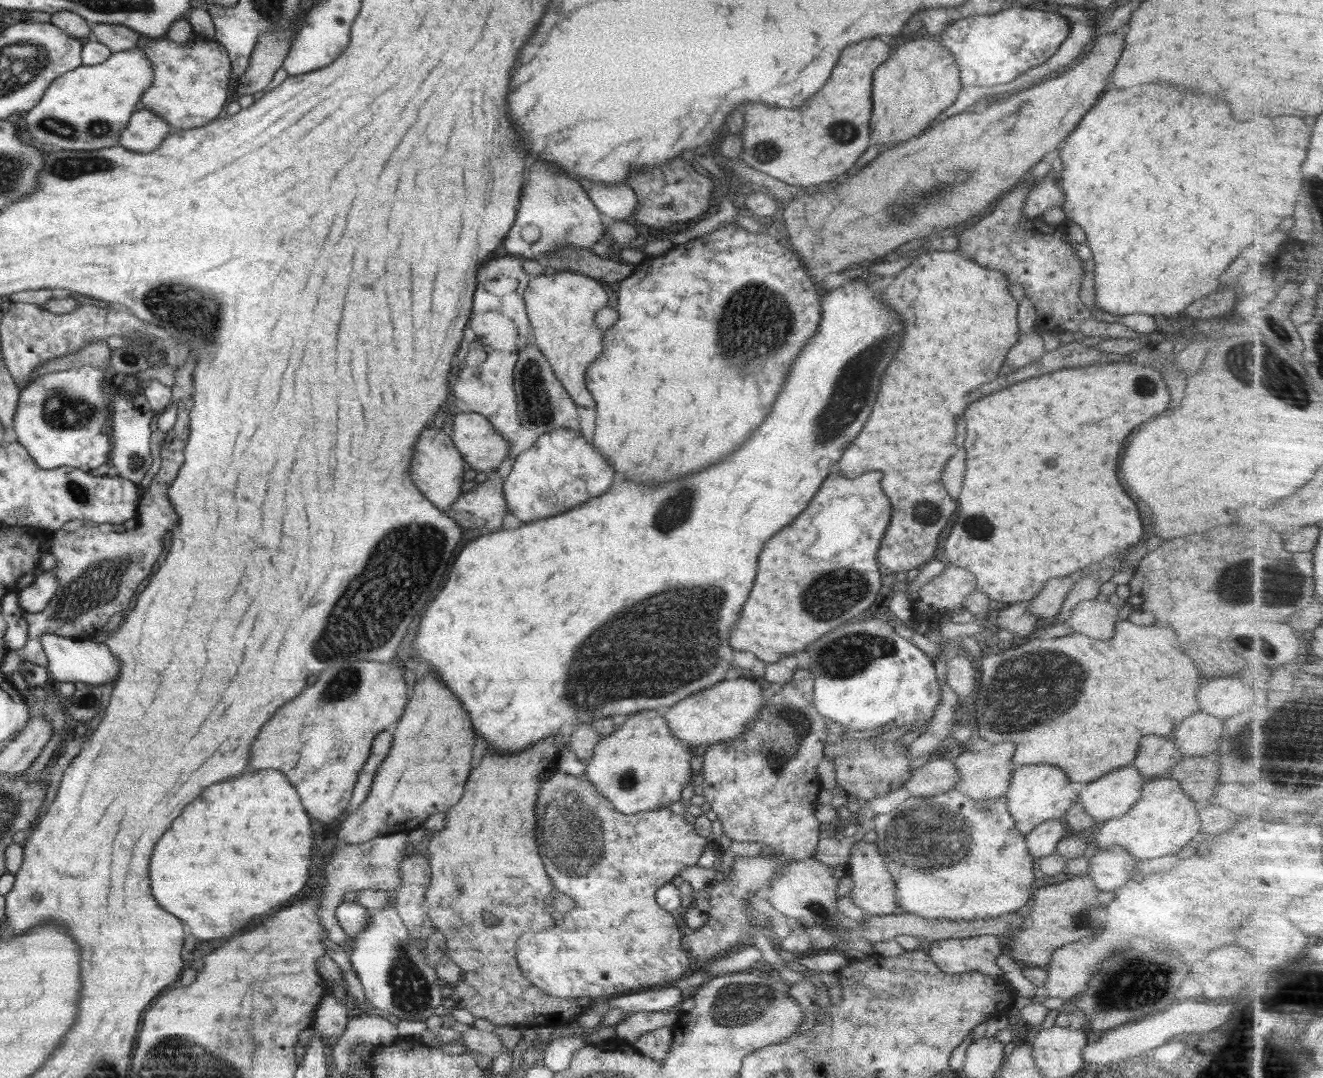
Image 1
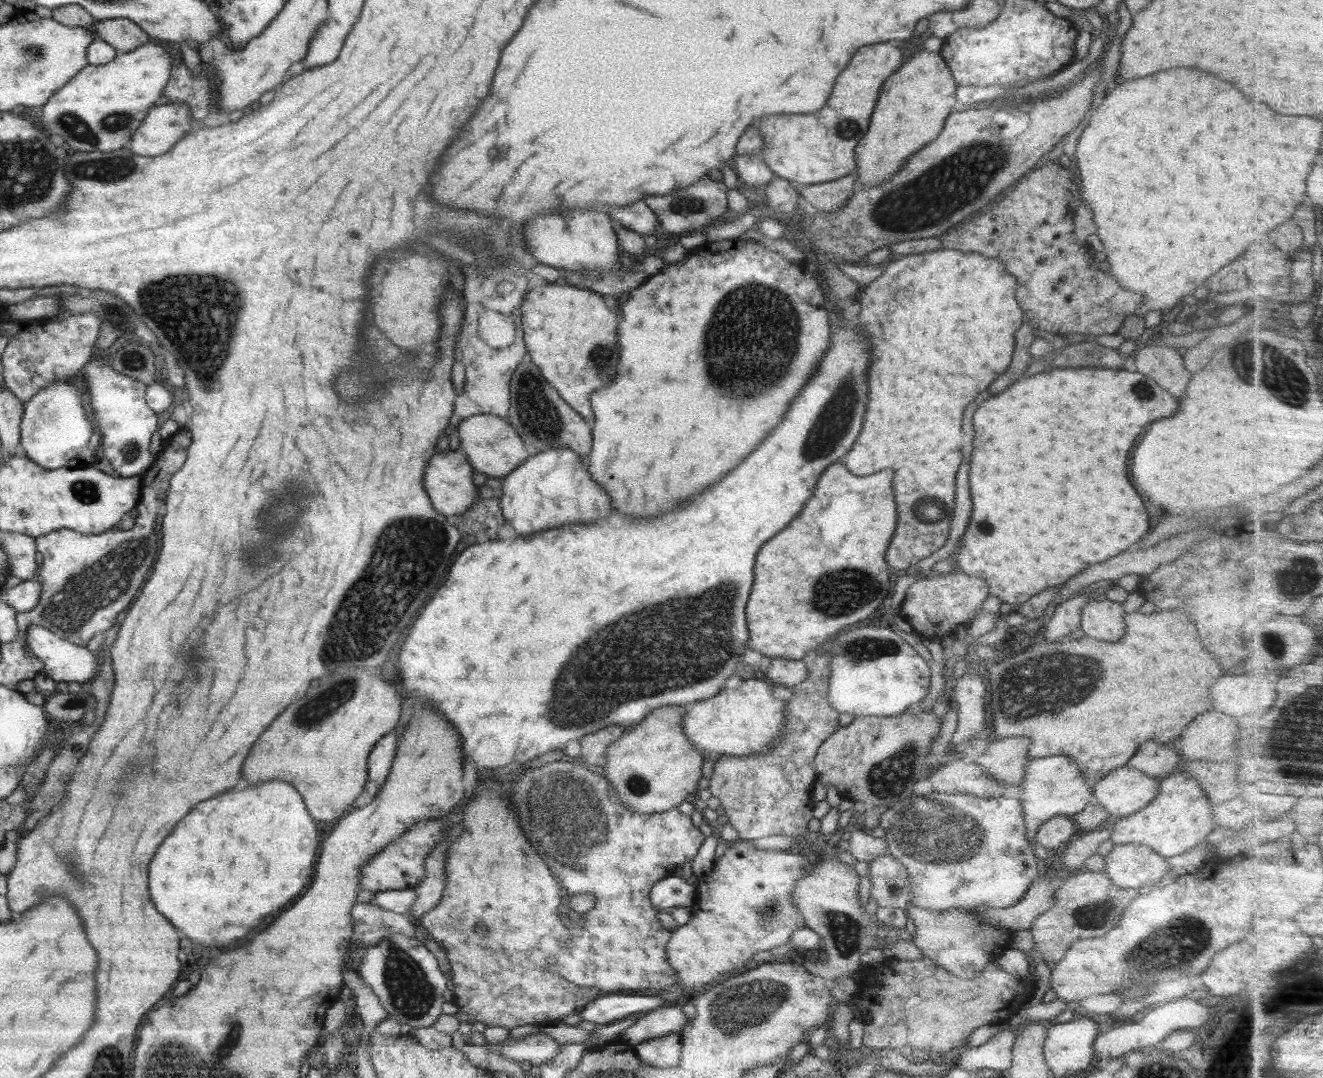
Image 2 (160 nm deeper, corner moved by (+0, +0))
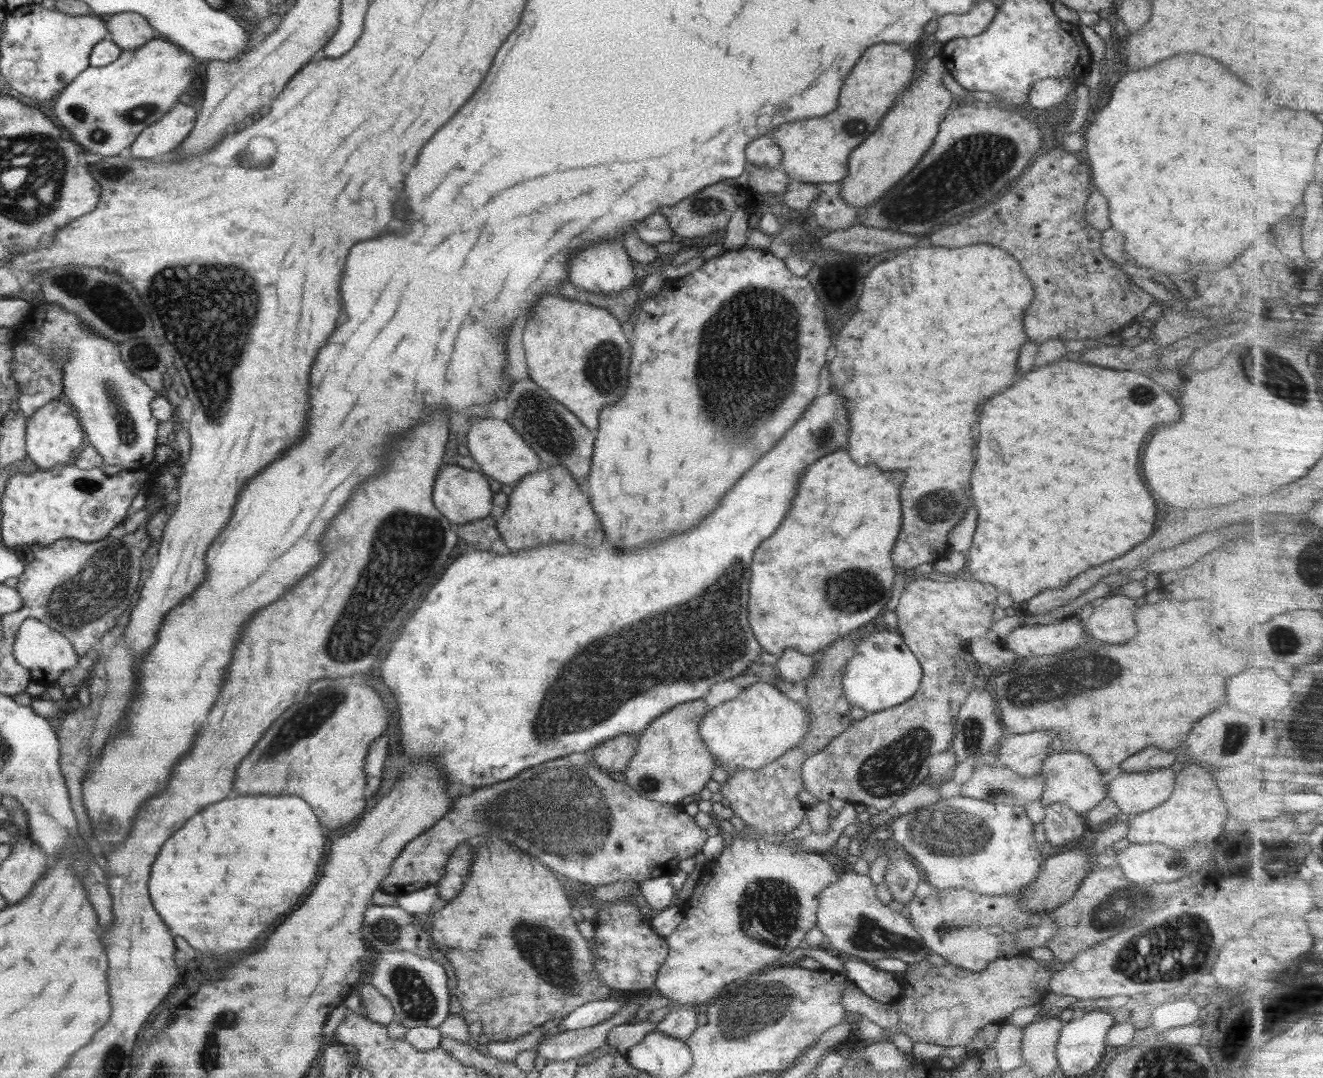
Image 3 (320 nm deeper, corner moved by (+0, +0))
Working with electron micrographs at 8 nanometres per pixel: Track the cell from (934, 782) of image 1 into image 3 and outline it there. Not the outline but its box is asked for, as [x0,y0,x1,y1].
[961,764,1045,806]

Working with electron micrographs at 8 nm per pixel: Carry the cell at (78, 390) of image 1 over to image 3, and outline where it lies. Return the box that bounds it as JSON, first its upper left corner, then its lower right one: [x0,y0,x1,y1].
[25,399,87,470]

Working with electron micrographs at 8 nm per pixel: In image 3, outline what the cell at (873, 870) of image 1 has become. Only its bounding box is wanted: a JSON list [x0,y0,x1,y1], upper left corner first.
[883,858,921,904]

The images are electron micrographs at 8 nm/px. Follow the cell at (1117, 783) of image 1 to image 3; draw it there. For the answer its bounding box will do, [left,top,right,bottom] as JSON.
[1106,767,1175,816]

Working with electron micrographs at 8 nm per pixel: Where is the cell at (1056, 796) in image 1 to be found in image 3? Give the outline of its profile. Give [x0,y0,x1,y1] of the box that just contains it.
[1040,751,1108,816]

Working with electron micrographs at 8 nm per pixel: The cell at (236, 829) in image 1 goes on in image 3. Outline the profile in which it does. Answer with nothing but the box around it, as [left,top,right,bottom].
[148,796,326,952]

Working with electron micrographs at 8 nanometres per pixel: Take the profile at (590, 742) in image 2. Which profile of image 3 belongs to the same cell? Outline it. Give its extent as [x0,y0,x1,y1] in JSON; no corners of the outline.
[590,734,639,772]

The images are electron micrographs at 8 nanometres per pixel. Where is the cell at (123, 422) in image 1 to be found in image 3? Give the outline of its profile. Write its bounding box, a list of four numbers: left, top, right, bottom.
[15,302,159,470]

